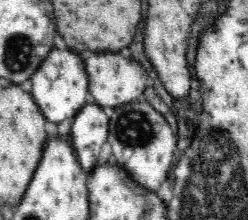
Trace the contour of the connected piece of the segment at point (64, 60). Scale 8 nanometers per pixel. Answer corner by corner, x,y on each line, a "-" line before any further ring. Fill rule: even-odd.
51,49
47,61
43,61
43,65
37,69
35,77
30,77
30,79
31,95
35,95
35,101
41,107
43,115
53,123
61,123
69,117
75,117
87,103
89,78
85,73
85,65
83,65
81,57
77,53
71,53
69,49
65,49
65,51
-
45,63
47,63
47,67
53,67
53,69
45,69

